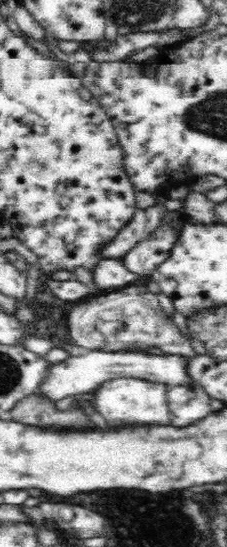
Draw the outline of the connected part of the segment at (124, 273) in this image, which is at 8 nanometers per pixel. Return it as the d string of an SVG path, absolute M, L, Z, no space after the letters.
M121 258L101 260L92 272L92 281L100 292L126 287L140 277L138 274L128 272Z

